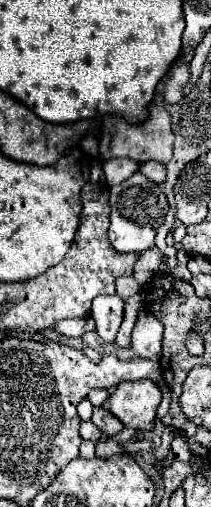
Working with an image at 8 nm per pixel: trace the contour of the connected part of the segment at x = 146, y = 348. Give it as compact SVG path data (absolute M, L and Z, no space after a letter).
M141 311L137 315L137 323L131 337L129 349L119 349L119 359L131 357L145 357L145 359L159 359L161 353L161 339L163 339L163 323L151 313Z

